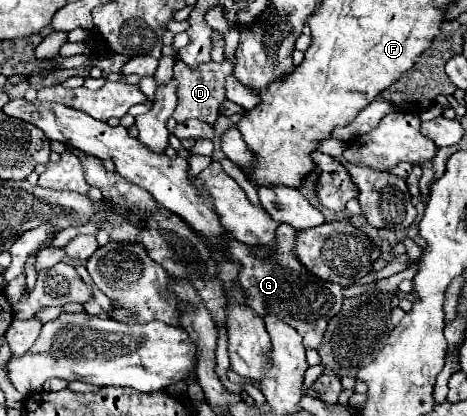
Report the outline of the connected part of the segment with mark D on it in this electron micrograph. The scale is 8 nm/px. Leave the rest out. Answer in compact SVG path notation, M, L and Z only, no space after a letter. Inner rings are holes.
M228 59L220 61L220 63L214 63L214 61L208 61L208 63L202 63L194 69L190 69L184 61L176 61L174 65L174 79L178 81L178 107L174 111L174 119L178 123L186 121L186 119L196 118L204 123L216 123L218 119L218 111L220 111L220 105L224 103L226 95L224 95L224 79L232 73L232 63Z

